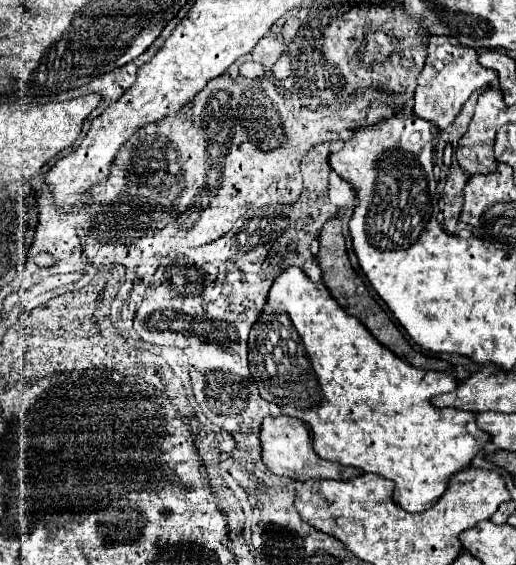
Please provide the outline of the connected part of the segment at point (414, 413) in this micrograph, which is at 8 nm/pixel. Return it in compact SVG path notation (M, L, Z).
M289 267L287 271L283 271L283 275L279 275L279 279L275 279L271 291L269 291L269 299L267 299L267 307L263 309L263 315L259 317L259 321L255 323L255 327L251 329L249 335L249 367L251 367L251 375L253 379L259 383L259 393L265 401L275 403L281 407L281 411L289 417L299 417L303 419L311 431L313 431L313 449L319 453L321 459L327 461L335 461L341 465L349 465L349 467L357 467L363 469L367 473L377 473L385 479L391 479L395 483L395 503L399 503L399 507L403 507L409 513L421 513L433 507L433 503L437 503L437 499L447 491L447 483L451 481L451 477L459 471L463 471L465 467L471 465L473 457L477 455L477 451L491 441L491 435L487 435L483 429L479 429L479 425L475 423L475 413L471 411L459 411L453 407L445 407L445 409L437 409L431 399L435 395L441 393L451 393L459 387L459 381L445 373L445 371L423 371L417 369L409 363L405 363L403 359L399 359L395 353L391 353L387 347L383 347L367 329L365 325L357 319L347 315L339 303L331 297L331 293L327 291L327 287L323 283L313 283L299 267Z

